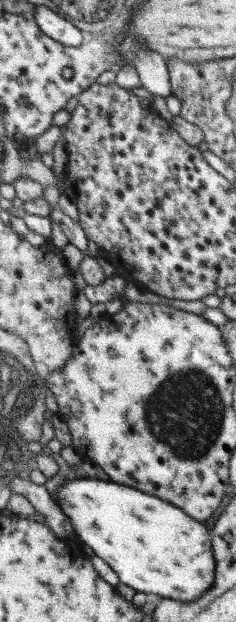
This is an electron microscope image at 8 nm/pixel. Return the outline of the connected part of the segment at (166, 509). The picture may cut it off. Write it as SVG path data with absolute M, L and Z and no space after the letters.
M96 478L72 479L72 481L66 482L57 489L56 496L58 499L57 504L61 506L64 513L71 519L75 528L74 532L78 537L92 549L95 555L102 558L117 573L122 583L135 591L145 594L157 594L162 599L172 598L172 600L178 600L178 602L196 602L196 600L200 600L216 584L216 558L214 558L214 550L212 550L212 534L206 528L206 524L203 524L202 521L195 520L193 516L188 515L181 507L175 506L163 498L158 498L158 496L147 494L145 491L138 490L138 488Z

